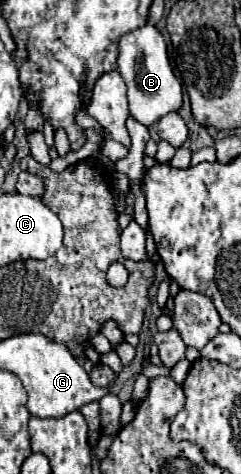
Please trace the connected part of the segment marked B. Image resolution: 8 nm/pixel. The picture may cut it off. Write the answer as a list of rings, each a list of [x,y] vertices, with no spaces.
[[[143,25],[119,39],[119,73],[127,83],[129,113],[145,127],[157,123],[161,117],[175,113],[183,105],[183,91],[179,79],[173,75],[167,57],[167,43],[155,25]]]

